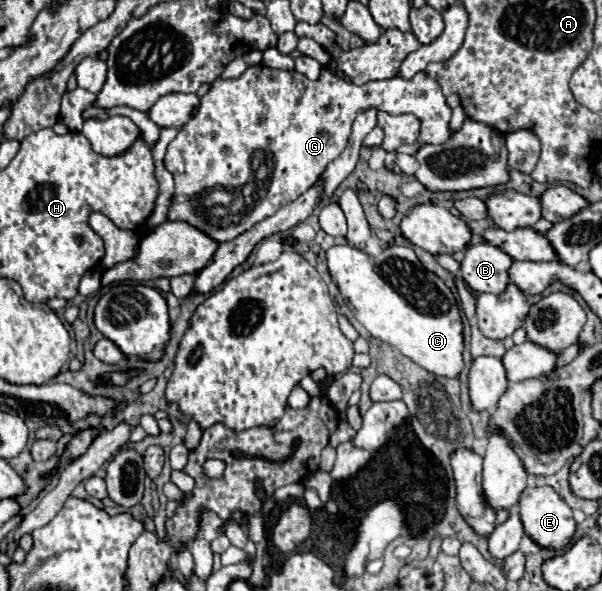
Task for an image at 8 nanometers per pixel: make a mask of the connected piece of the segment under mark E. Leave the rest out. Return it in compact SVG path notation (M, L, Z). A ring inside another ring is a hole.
M548 485L546 487L534 487L534 489L526 487L522 491L522 495L520 495L520 519L524 525L524 533L528 537L532 537L540 547L550 547L556 551L566 547L568 541L572 539L574 531L576 531L576 521L572 517L572 509Z

